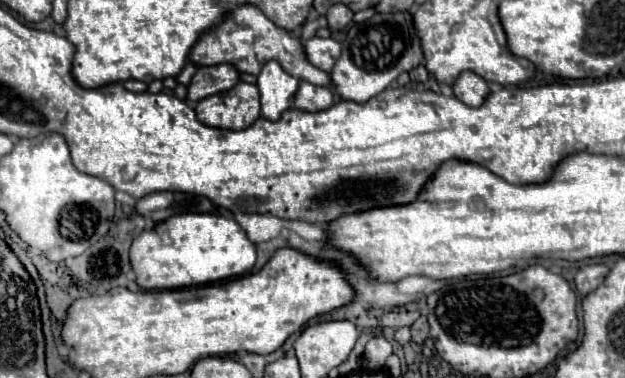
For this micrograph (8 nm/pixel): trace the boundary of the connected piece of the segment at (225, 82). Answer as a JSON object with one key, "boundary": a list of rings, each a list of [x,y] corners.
{"boundary":[[[219,64],[219,66],[201,66],[197,74],[193,76],[189,84],[189,100],[197,102],[201,98],[207,98],[215,92],[225,92],[227,88],[233,88],[239,82],[241,74],[231,64]]]}

